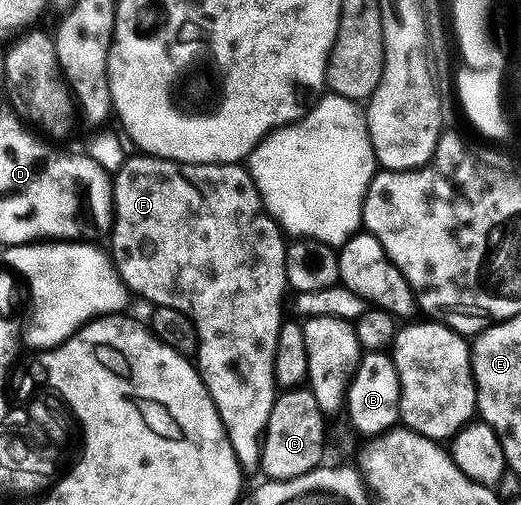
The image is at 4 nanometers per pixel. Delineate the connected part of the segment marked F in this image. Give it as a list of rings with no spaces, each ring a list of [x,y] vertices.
[[[146,154],[128,155],[118,172],[113,176],[113,223],[109,233],[111,248],[109,255],[114,263],[119,279],[127,285],[132,293],[152,300],[152,305],[161,308],[181,310],[193,322],[195,332],[199,336],[199,350],[197,353],[197,367],[203,385],[209,390],[213,398],[213,406],[217,406],[217,414],[225,426],[225,434],[233,446],[233,454],[237,458],[240,469],[244,473],[260,471],[259,455],[263,452],[263,433],[267,430],[269,414],[275,405],[277,385],[273,374],[273,358],[277,350],[277,334],[281,317],[279,317],[279,302],[283,298],[283,291],[288,291],[289,285],[285,274],[285,254],[287,244],[284,233],[267,209],[263,206],[263,199],[259,196],[257,186],[253,182],[250,171],[242,163],[238,164],[182,164],[176,160],[166,160],[160,156]]]

